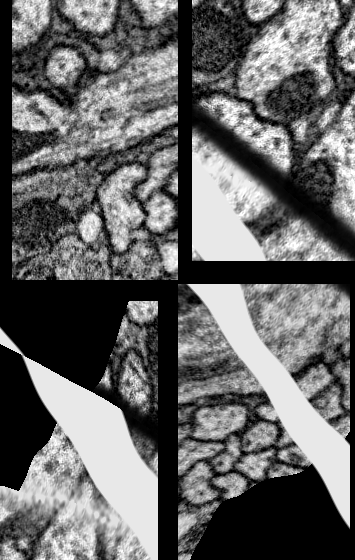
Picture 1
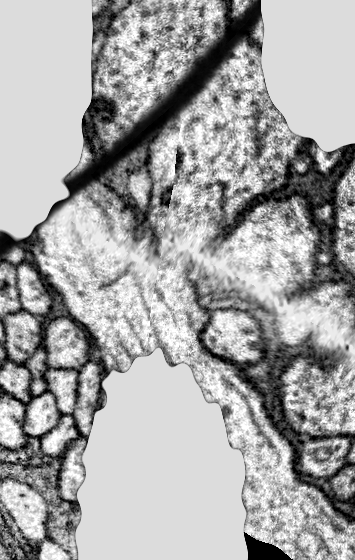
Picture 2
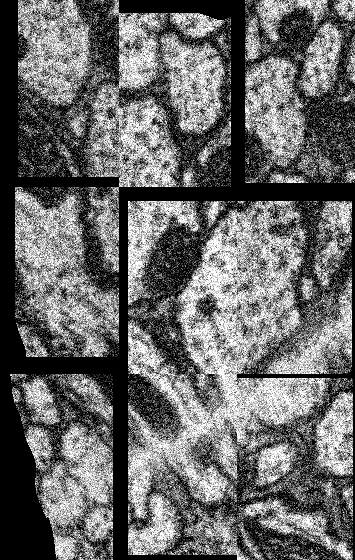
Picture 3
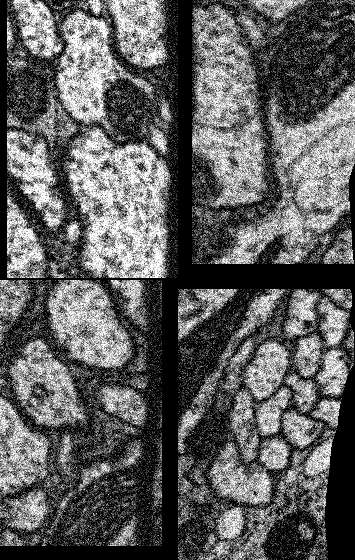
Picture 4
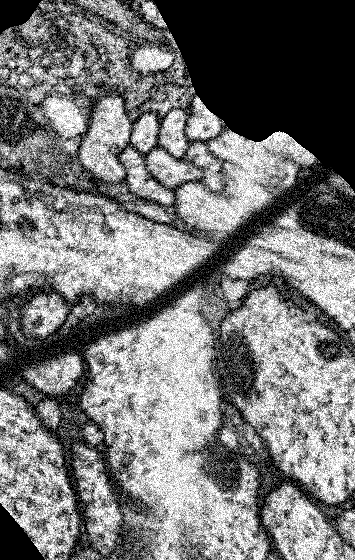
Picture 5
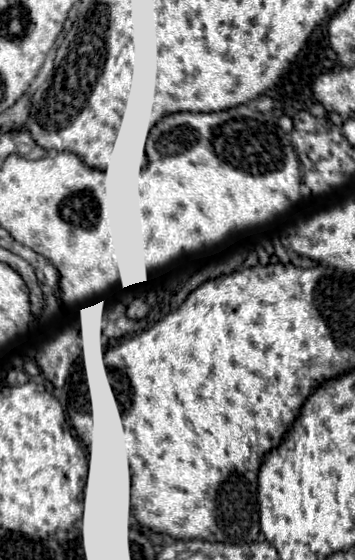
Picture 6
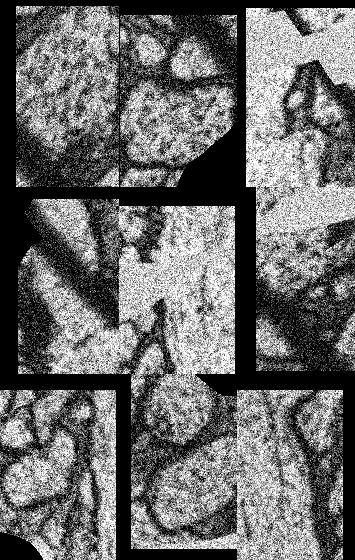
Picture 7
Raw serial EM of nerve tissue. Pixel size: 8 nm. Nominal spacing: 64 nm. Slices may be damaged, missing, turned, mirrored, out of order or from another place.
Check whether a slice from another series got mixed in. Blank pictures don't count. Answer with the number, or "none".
6

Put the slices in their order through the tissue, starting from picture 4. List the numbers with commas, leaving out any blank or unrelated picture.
4, 3, 1, 5, 2, 7

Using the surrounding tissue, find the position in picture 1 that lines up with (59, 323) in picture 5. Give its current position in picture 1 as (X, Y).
(77, 48)

